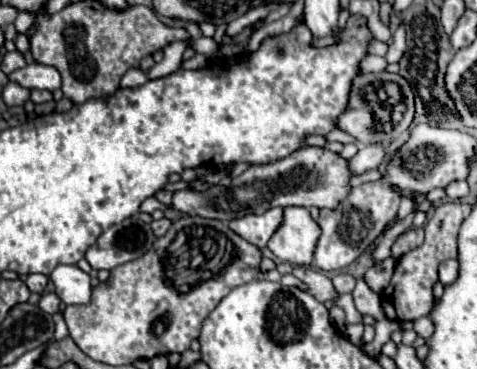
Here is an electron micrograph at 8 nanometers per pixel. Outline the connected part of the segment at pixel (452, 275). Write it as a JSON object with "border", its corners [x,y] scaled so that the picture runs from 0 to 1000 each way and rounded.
{"border":[[[931,705],[922,715],[922,764],[927,775],[948,770],[960,753],[960,710],[956,705]]]}

